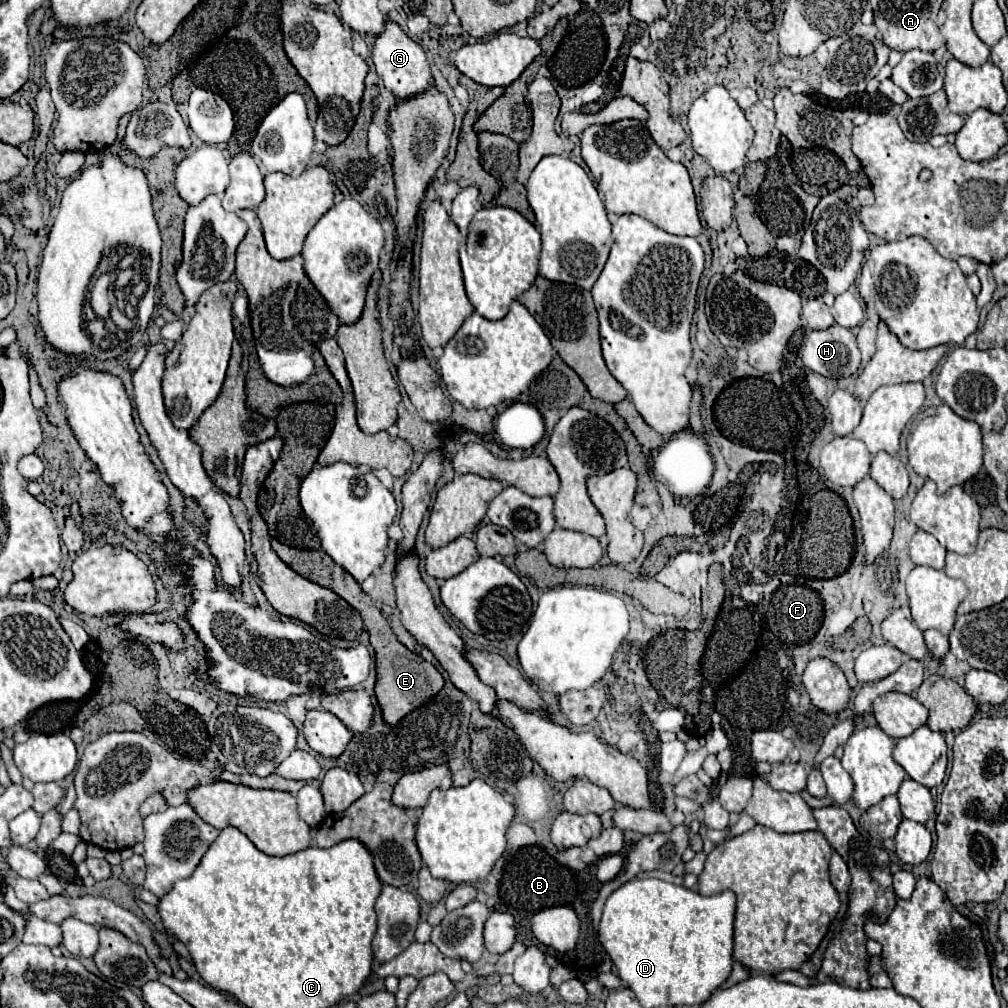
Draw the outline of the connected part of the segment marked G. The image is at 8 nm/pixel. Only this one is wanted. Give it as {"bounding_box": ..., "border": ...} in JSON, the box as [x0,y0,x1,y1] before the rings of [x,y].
{"bounding_box":[372,21,432,99],"border":[[[386,21],[384,31],[376,35],[374,49],[372,49],[372,61],[374,61],[378,75],[382,77],[384,85],[386,85],[386,89],[392,91],[398,99],[406,99],[406,97],[412,97],[412,95],[428,89],[428,85],[432,81],[430,65],[428,65],[424,49],[418,43],[414,43],[400,29],[400,25],[396,21]]]}

